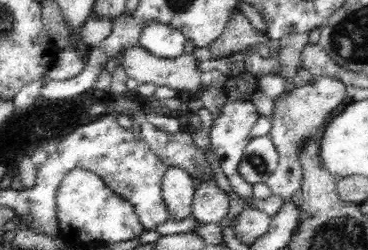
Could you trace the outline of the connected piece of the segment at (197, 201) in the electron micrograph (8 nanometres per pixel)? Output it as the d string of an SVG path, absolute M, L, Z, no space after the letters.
M205 179L196 186L192 215L200 223L219 224L229 209L229 198L214 179Z

